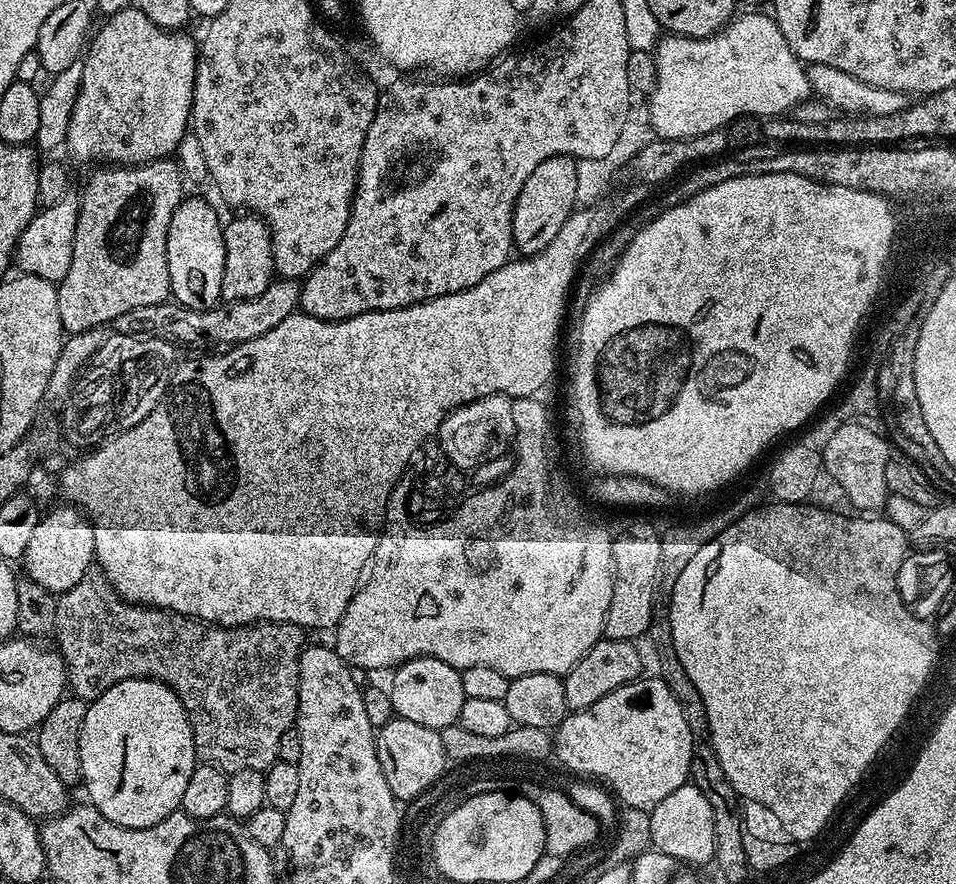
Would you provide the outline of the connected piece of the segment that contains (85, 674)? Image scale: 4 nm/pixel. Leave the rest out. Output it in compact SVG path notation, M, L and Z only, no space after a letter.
M89 570L84 577L70 590L59 593L56 602L56 630L54 633L55 647L64 658L64 666L68 670L68 684L77 697L85 702L97 700L107 688L123 680L140 678L142 680L161 680L168 684L178 694L182 706L188 711L188 721L194 734L196 758L201 764L209 764L221 768L229 774L238 770L258 770L264 772L278 759L278 742L282 742L282 734L293 731L298 710L298 690L300 689L300 654L306 647L305 633L296 624L269 624L261 622L246 628L217 628L205 624L190 616L183 616L177 612L166 612L163 608L145 608L142 604L130 604L121 600L120 595L110 586L110 582L99 570Z

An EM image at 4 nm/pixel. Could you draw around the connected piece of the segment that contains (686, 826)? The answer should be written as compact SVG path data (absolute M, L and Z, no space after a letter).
M689 782L678 786L678 790L674 790L674 794L662 798L662 802L658 802L658 806L650 809L648 817L650 818L651 847L655 851L666 854L671 860L684 866L692 866L688 864L711 865L715 861L714 810L710 810L710 802L706 802L706 794L702 794L702 790L697 788L695 784Z

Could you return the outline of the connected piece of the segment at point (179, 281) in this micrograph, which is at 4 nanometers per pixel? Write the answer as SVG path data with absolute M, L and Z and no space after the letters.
M189 195L180 201L178 207L174 210L174 218L170 218L170 230L166 238L166 258L168 259L168 273L170 274L170 296L177 304L183 308L192 309L198 312L207 312L209 308L215 308L221 303L220 295L222 294L222 270L224 269L224 224L220 216L203 200L200 196Z

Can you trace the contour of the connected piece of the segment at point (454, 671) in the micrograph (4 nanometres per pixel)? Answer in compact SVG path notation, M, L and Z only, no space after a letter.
M419 656L401 664L391 676L392 710L399 719L437 730L459 721L465 700L459 668L452 668L433 656Z

